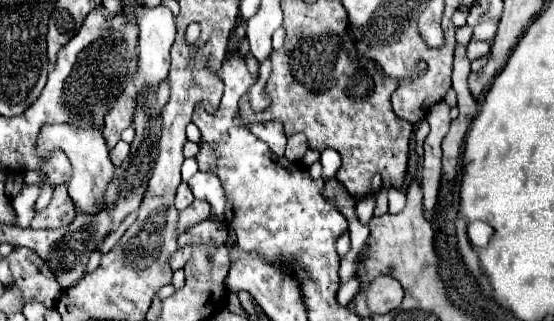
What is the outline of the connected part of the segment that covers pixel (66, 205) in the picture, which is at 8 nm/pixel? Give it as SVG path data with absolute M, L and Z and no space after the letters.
M56 186L54 188L54 196L52 196L52 202L34 216L34 224L32 228L62 228L62 226L68 226L76 212L74 212L74 202L70 200L68 192L66 192L66 186Z

